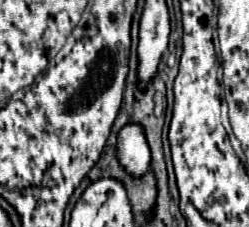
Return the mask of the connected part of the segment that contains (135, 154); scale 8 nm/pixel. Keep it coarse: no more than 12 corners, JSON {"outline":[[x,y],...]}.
{"outline":[[139,125],[119,131],[117,157],[133,177],[145,175],[151,151]]}

